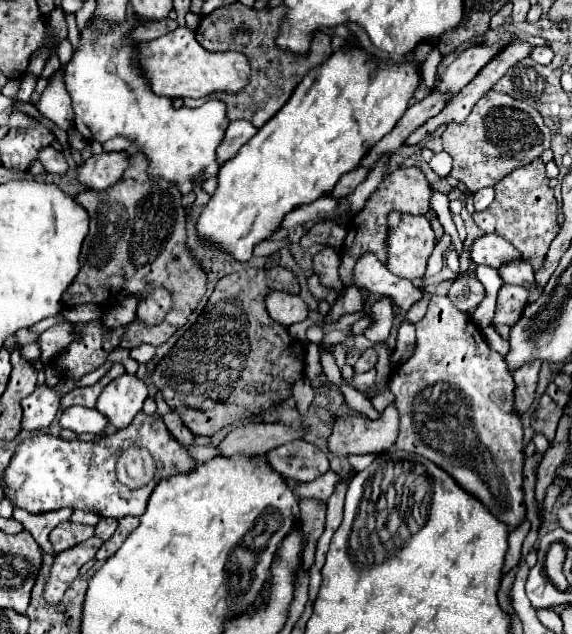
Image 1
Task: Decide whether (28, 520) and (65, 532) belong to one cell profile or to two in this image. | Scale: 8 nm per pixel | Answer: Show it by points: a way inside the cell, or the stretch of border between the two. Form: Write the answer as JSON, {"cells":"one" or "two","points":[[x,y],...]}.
{"cells":"two","points":[[57,554],[52,549],[50,534],[52,532],[52,529],[54,529],[54,527],[57,527],[61,522],[66,522],[70,520]]}

